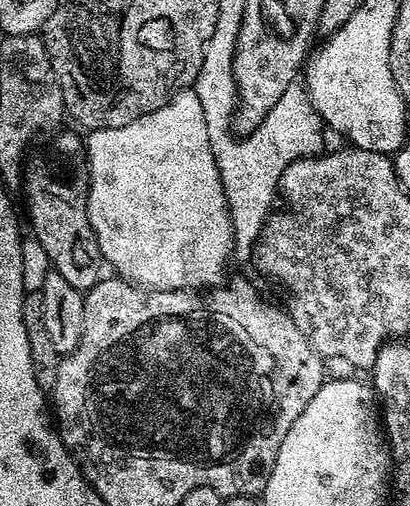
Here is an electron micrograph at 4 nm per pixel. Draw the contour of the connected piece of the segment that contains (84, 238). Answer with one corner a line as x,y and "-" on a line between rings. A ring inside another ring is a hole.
61,132
54,134
55,142
44,157
37,158
33,163
31,161
24,168
21,193
27,196
31,233
45,247
52,270
60,273
72,287
86,291
104,276
105,262
87,214
84,138
79,138
78,132

